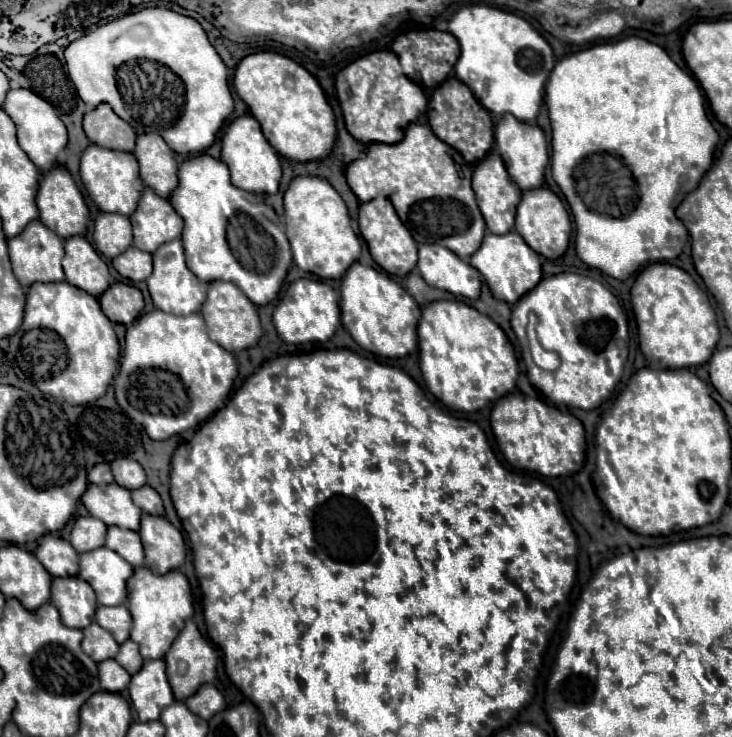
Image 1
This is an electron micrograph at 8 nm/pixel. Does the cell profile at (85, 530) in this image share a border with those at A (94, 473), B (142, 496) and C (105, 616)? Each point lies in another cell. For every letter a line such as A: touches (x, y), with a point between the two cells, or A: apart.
A: apart
B: apart
C: apart

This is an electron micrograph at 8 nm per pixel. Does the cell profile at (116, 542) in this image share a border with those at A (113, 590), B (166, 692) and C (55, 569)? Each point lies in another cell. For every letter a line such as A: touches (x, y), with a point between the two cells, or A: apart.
A: touches (120, 555)
B: apart
C: apart

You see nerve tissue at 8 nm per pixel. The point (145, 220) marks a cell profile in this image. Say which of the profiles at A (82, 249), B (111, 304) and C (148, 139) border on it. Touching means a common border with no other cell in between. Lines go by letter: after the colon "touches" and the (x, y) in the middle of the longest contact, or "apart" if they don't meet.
A: apart
B: apart
C: touches (155, 192)

